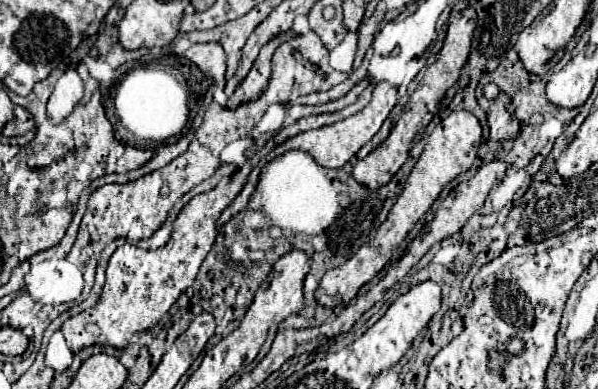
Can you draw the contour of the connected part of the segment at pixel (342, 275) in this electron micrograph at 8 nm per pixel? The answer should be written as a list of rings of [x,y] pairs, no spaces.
[[[467,110],[451,112],[443,122],[439,122],[435,126],[435,130],[431,132],[417,164],[413,166],[413,170],[405,182],[405,190],[399,194],[397,202],[389,210],[387,220],[379,226],[375,238],[371,242],[367,242],[365,246],[361,246],[359,252],[353,258],[349,258],[345,264],[325,272],[321,284],[315,292],[317,302],[321,306],[335,308],[335,306],[347,304],[351,298],[355,298],[359,288],[363,284],[367,284],[373,276],[377,276],[383,270],[383,266],[391,260],[393,250],[405,240],[405,236],[415,226],[415,222],[433,206],[433,202],[445,188],[445,184],[449,184],[453,178],[457,178],[459,174],[467,172],[473,166],[479,146],[481,146],[481,124],[471,112],[467,112]]]

